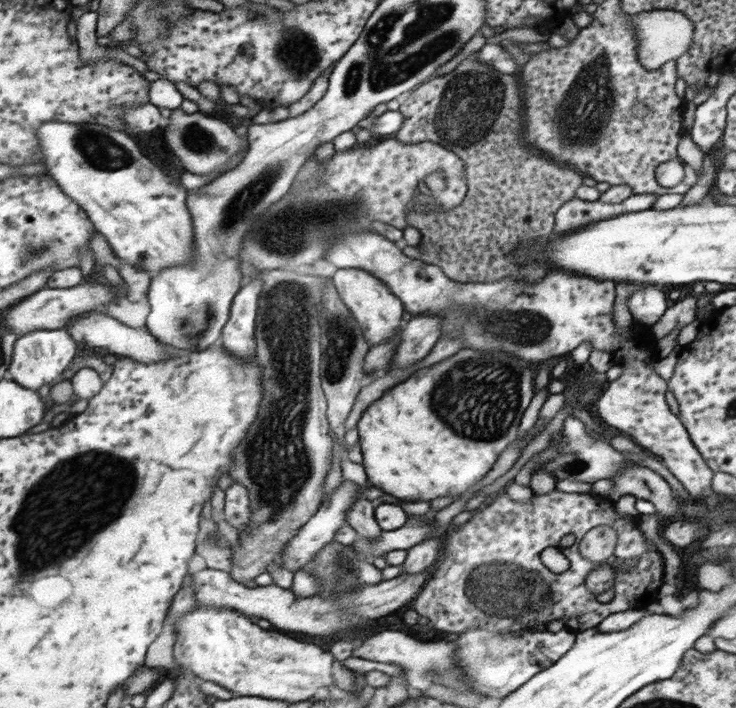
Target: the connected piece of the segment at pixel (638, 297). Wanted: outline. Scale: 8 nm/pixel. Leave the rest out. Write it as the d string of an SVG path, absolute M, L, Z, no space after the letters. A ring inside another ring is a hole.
M638 286L641 290L635 290L627 298L627 310L635 322L645 322L650 326L659 320L663 311L668 307L665 304L663 292L657 288L651 288L651 286Z

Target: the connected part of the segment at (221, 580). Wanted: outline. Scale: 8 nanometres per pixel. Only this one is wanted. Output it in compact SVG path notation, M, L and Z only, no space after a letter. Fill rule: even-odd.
M441 550L439 556L427 569L409 576L397 576L389 580L381 580L377 584L361 585L356 590L344 592L336 598L319 598L309 596L307 598L296 598L290 590L279 588L275 584L270 586L257 586L247 588L245 584L233 578L232 573L226 570L214 570L205 568L189 576L193 582L192 590L199 605L211 606L211 608L225 608L225 610L237 610L241 614L257 616L270 622L272 629L291 630L291 632L303 632L311 636L331 636L347 630L347 628L363 622L363 620L376 620L386 614L398 614L408 607L420 590L423 589L425 581L436 572L437 565L443 561L445 552Z

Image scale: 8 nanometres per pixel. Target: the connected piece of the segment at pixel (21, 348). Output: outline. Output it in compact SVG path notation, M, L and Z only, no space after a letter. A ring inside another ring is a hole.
M64 328L29 332L17 339L8 377L25 388L39 392L43 386L52 386L61 380L63 372L76 360L81 348L82 345Z

